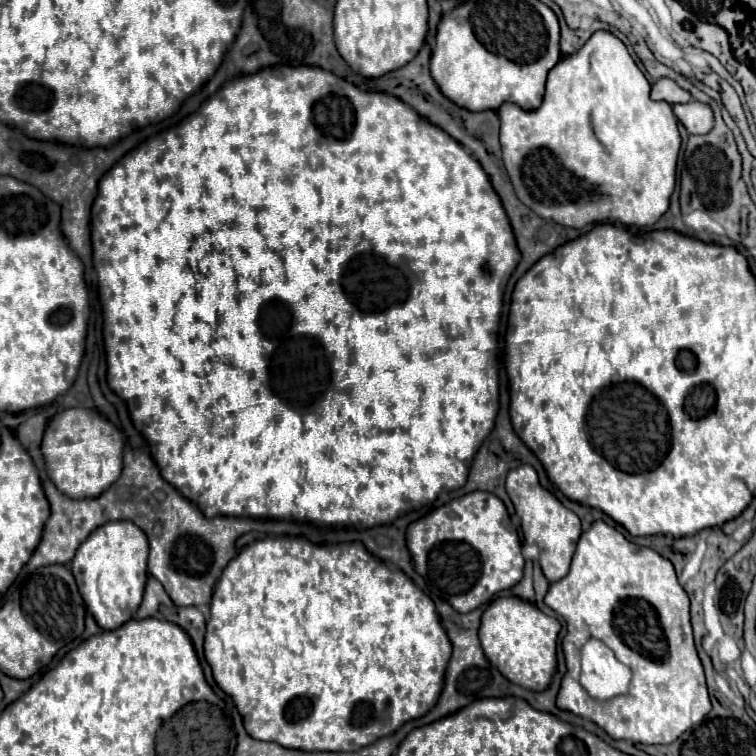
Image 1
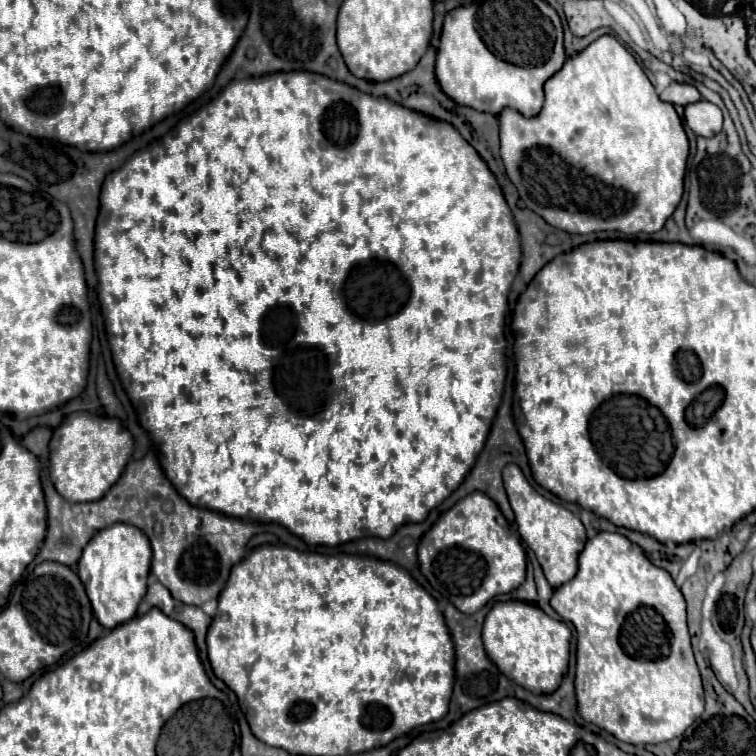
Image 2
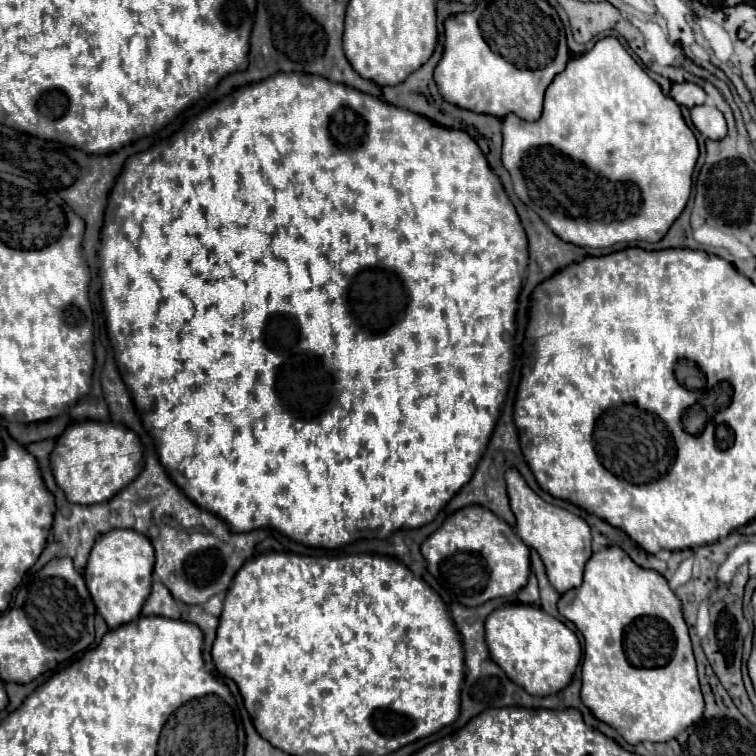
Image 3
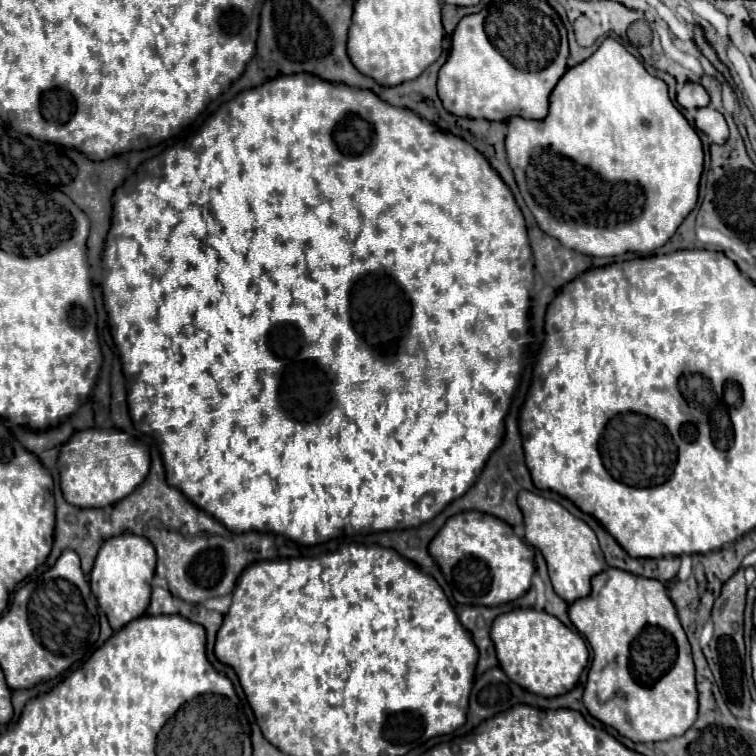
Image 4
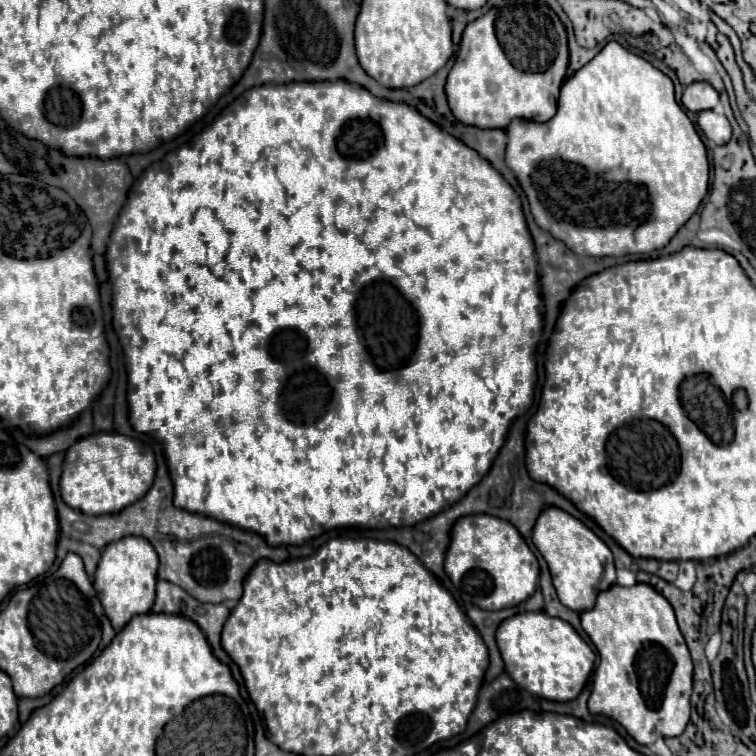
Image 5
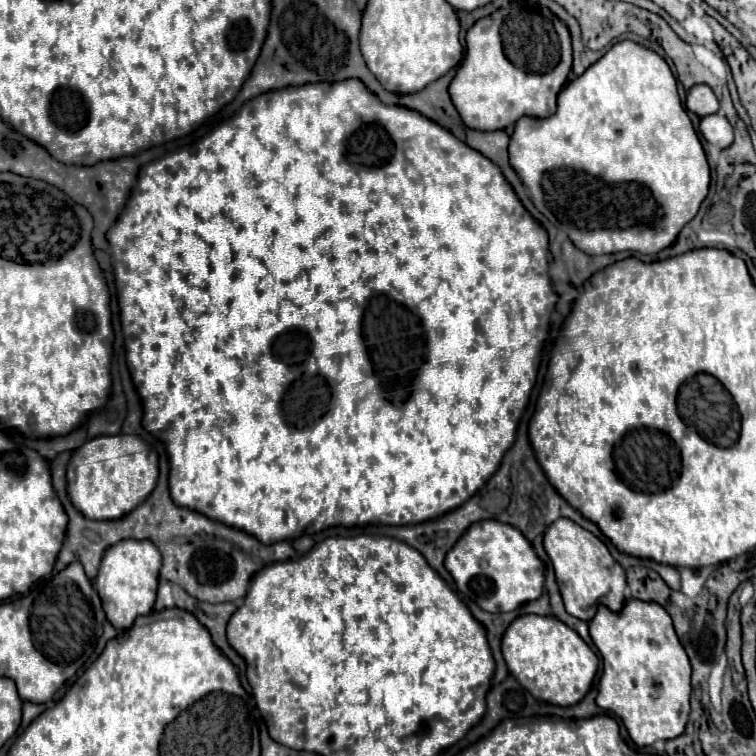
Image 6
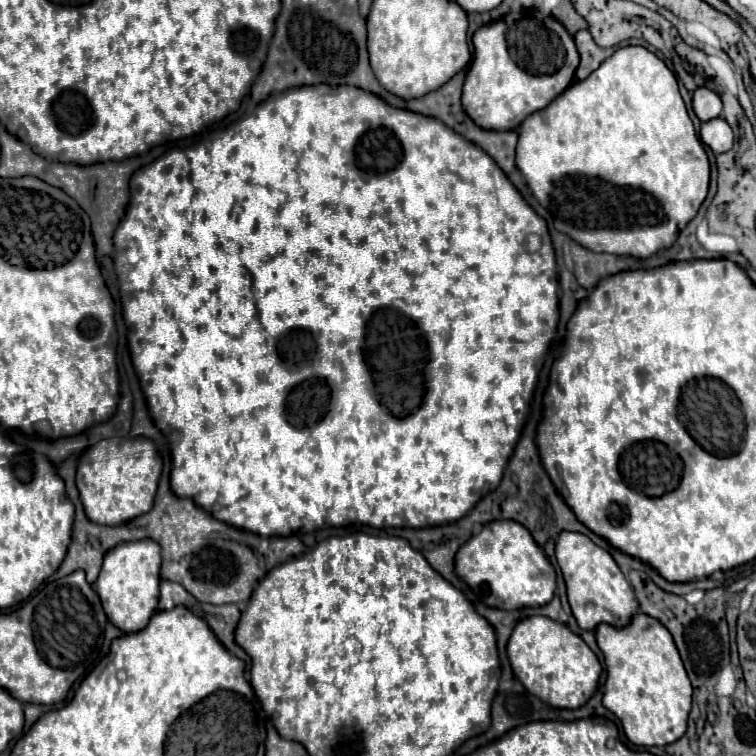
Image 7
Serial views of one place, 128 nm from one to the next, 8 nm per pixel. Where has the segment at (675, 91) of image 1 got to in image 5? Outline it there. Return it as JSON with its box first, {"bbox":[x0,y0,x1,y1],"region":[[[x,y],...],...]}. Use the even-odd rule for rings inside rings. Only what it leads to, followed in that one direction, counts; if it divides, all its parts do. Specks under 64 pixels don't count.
{"bbox":[682,82,718,112],"region":[[[692,82],[682,94],[682,104],[690,112],[712,110],[718,104],[718,92],[708,82]]]}

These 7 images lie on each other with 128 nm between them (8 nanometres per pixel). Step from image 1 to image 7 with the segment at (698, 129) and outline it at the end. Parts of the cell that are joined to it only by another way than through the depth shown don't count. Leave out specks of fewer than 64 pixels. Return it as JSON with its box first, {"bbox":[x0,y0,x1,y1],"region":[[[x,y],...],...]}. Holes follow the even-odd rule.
{"bbox":[700,118,734,154],"region":[[[714,118],[714,120],[702,124],[702,128],[700,128],[700,140],[714,154],[722,154],[722,152],[728,152],[732,148],[734,134],[732,134],[732,128],[728,126],[728,122],[724,118]]]}

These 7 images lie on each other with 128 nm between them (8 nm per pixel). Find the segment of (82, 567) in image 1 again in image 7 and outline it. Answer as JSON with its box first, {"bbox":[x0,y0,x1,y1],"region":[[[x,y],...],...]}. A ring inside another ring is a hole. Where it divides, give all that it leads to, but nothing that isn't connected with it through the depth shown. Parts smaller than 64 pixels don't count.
{"bbox":[96,540,160,632],"region":[[[154,540],[124,542],[104,556],[102,572],[96,582],[102,608],[108,620],[122,632],[138,632],[146,628],[150,616],[158,606],[160,586],[160,546]]]}

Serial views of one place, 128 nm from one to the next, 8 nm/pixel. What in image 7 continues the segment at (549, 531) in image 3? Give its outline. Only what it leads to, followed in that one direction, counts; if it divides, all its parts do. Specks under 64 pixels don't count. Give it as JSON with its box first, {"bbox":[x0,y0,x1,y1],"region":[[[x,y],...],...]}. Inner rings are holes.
{"bbox":[556,532,640,630],"region":[[[562,532],[556,540],[556,560],[566,580],[572,614],[582,630],[596,630],[598,624],[626,628],[632,616],[640,612],[636,594],[614,558],[596,546],[588,536],[578,532]]]}

